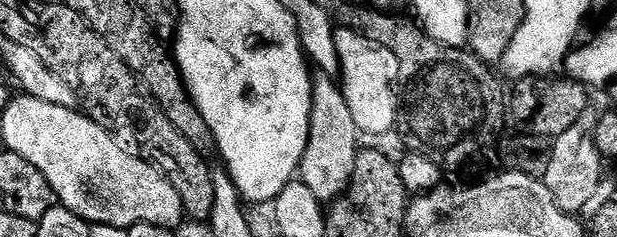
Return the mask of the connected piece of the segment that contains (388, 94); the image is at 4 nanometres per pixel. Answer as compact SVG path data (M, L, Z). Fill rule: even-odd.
M335 28L334 38L340 59L340 88L344 99L348 99L358 132L382 137L397 126L400 116L400 63L388 47L380 47L380 43L372 43L372 39L364 39L351 29Z

